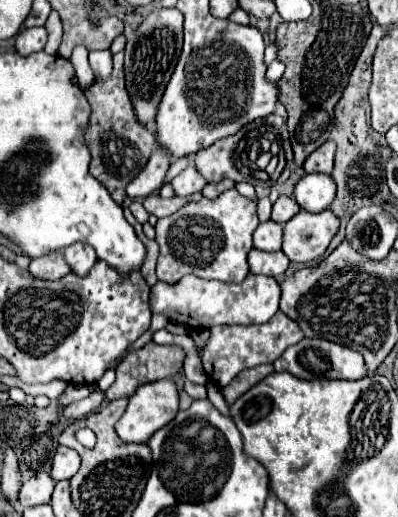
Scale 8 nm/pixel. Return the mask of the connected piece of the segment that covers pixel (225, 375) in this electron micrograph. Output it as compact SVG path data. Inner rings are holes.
M278 311L268 323L264 325L216 325L210 327L210 337L202 353L202 363L208 379L216 383L220 389L224 389L242 369L256 367L262 363L274 363L290 345L304 339L304 333L300 327L288 319L282 311Z

